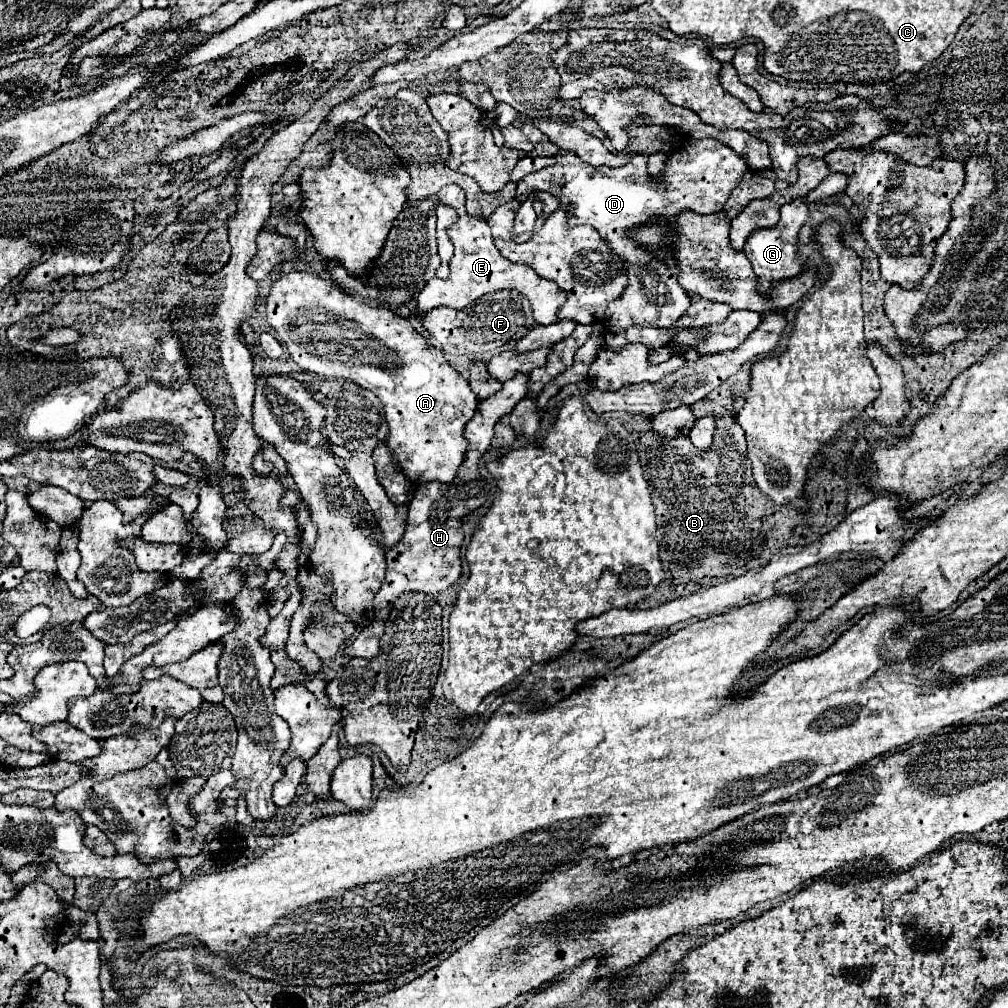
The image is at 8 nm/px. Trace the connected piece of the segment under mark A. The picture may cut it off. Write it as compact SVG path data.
M301 271L287 273L271 285L265 301L265 315L269 327L287 345L291 359L301 369L307 369L323 379L355 381L363 389L373 391L383 401L385 417L389 423L385 445L409 481L451 483L455 479L455 473L467 453L467 439L463 437L463 429L475 413L477 399L461 373L451 367L445 351L429 343L427 331L415 329L415 317L403 317L401 313L385 307L371 307L333 287L331 281L321 279L315 273Z

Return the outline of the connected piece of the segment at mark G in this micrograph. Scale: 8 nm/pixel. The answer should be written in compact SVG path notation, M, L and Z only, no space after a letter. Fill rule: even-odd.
M793 199L791 203L781 207L781 219L775 227L769 229L757 229L753 231L745 241L745 255L753 265L755 275L759 277L759 291L765 293L773 281L795 277L803 271L803 263L799 257L799 199Z

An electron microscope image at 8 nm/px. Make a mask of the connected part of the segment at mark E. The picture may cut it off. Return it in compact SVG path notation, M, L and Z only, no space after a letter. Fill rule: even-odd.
M445 185L437 193L437 201L453 207L459 215L459 219L447 227L447 235L449 235L451 243L455 245L455 255L449 263L451 275L447 279L429 281L427 287L423 289L423 293L419 293L417 309L421 313L429 313L431 309L437 309L437 307L463 309L469 303L473 303L475 299L483 297L485 293L499 291L499 289L515 289L529 299L533 317L539 325L551 325L551 323L559 321L557 313L563 307L563 301L567 301L567 293L563 293L563 289L559 289L555 285L555 281L547 281L547 279L539 277L529 265L519 265L519 263L511 263L509 259L505 259L493 243L491 229L485 223L485 219L475 219L465 211L465 193L459 185Z

